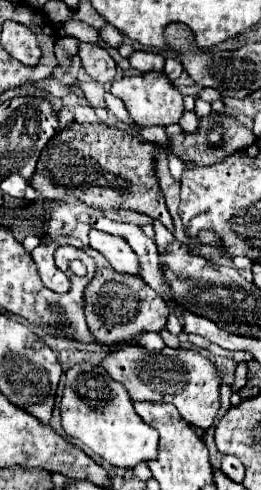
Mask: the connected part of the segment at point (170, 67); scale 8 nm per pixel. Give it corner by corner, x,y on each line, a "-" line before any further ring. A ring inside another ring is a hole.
167,58
163,72
167,72
167,78
169,80
177,80
181,76
181,72
183,72
183,66
181,66
181,62
177,62
173,58

